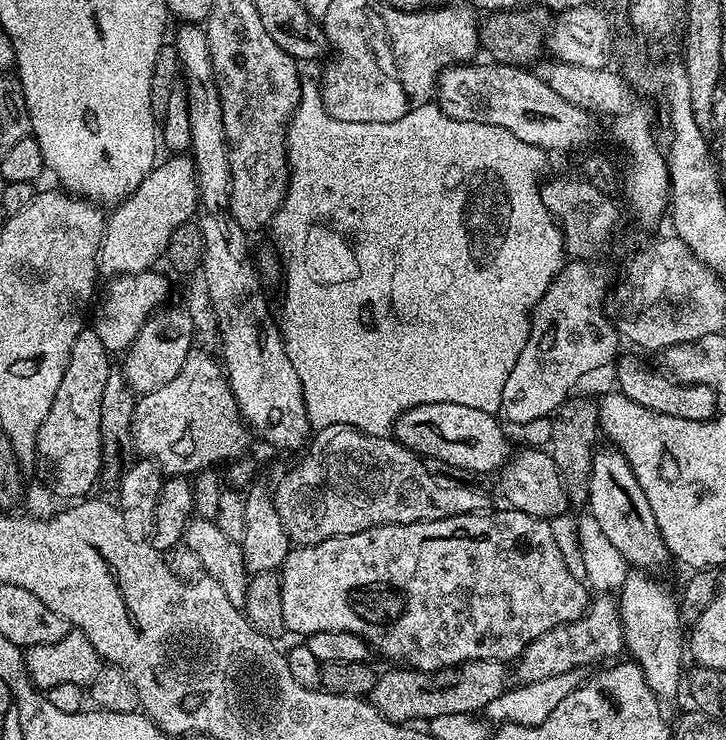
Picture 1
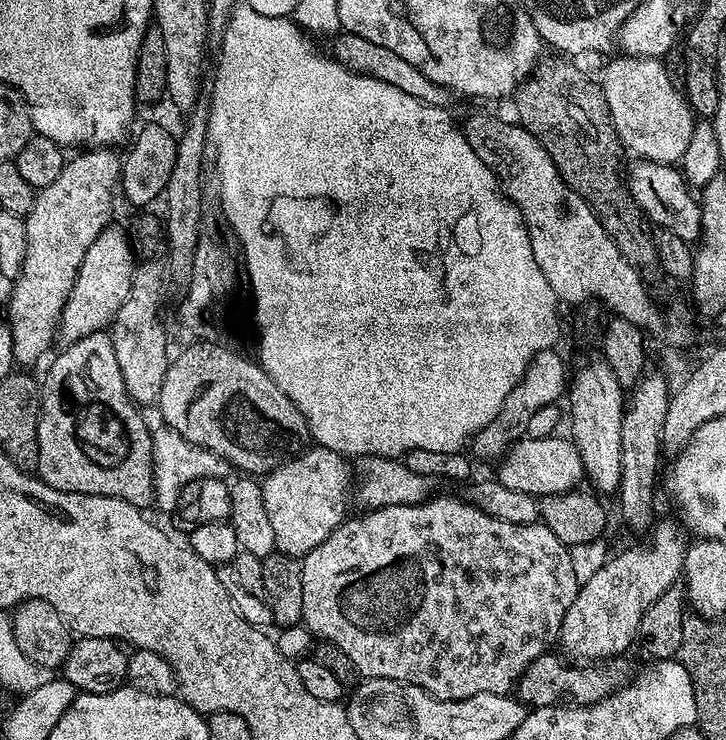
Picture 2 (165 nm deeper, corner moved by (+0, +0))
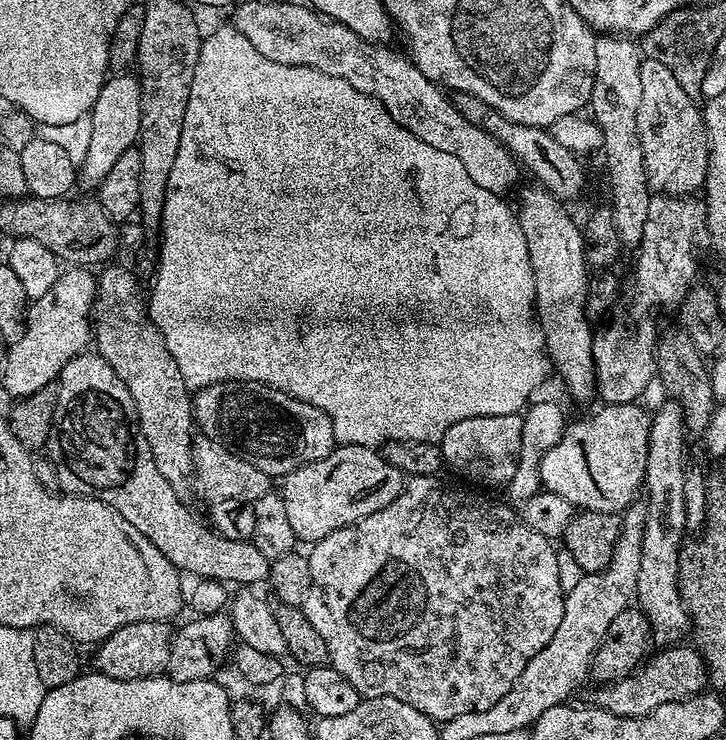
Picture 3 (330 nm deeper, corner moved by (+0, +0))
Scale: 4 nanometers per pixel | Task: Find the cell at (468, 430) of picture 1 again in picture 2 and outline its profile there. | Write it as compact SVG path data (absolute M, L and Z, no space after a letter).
M553 434L544 438L521 438L508 449L499 465L500 473L498 479L502 486L510 486L510 490L522 490L522 494L530 494L537 498L553 496L559 492L570 492L577 487L579 480L585 479L582 458L578 454L575 444L571 439L560 437L560 434Z

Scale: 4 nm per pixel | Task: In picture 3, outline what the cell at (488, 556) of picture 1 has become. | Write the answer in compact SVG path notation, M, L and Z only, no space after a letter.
M436 476L411 477L404 491L394 498L394 502L390 502L390 506L378 510L378 514L370 514L346 525L342 530L334 530L334 534L326 534L326 538L315 541L311 548L312 552L309 551L307 557L312 589L302 607L314 630L318 630L326 642L328 664L338 670L338 674L342 674L354 690L358 690L361 698L373 700L393 696L437 722L445 722L471 711L490 710L511 690L526 669L526 664L554 638L556 629L561 625L565 593L562 582L558 582L557 549L553 541L542 538L542 534L534 534L534 530L530 530L519 515L513 509L511 512L506 505L487 500L476 492L443 484Z

